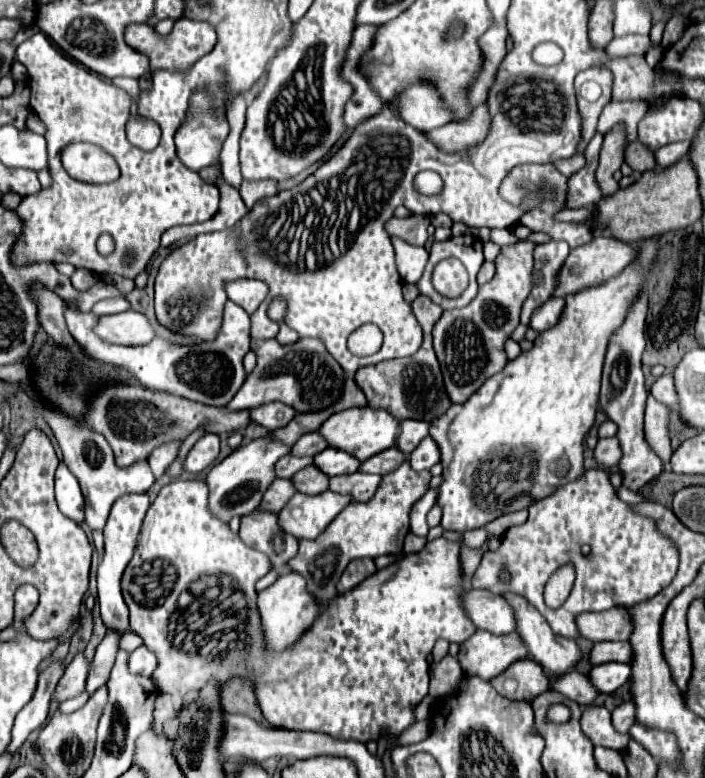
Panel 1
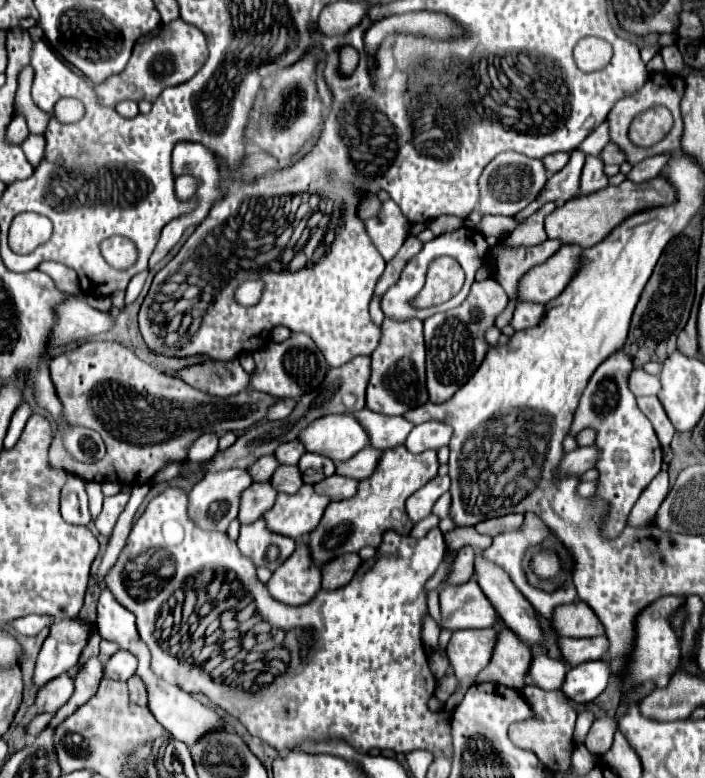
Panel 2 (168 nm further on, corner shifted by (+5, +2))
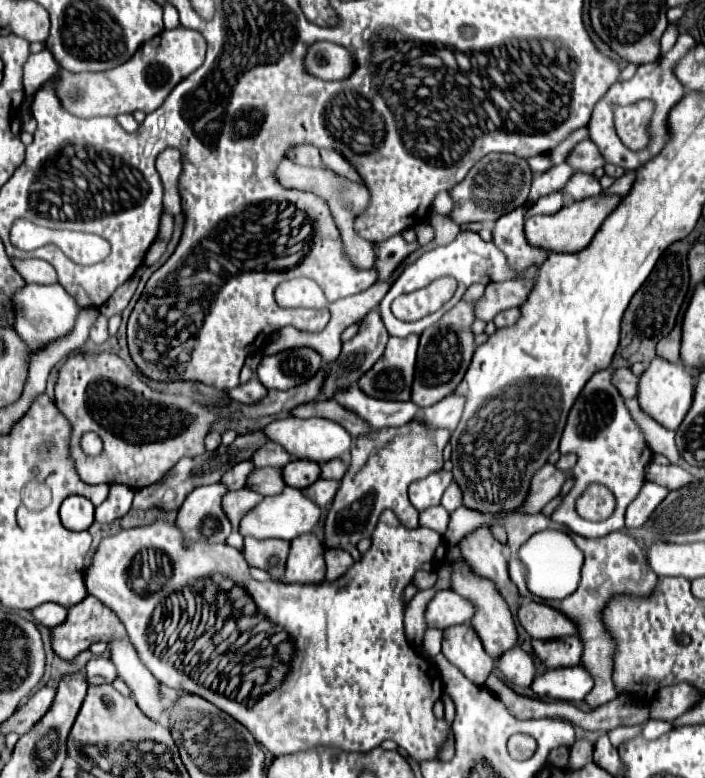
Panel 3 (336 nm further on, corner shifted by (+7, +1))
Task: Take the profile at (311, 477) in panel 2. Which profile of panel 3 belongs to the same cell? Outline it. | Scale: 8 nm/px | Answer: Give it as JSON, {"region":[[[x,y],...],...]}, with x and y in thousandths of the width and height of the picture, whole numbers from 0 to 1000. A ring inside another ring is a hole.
{"region":[[[413,591],[404,602],[401,602],[401,617],[407,625],[430,630],[438,622],[444,622],[447,617],[452,617],[452,596],[441,594],[441,591]]]}

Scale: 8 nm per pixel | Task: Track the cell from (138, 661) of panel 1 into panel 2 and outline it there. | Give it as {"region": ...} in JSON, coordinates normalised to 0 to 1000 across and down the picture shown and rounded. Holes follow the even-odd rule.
{"region":[[[166,837],[149,852],[149,868],[166,875],[180,875],[194,862],[194,844],[183,837]]]}

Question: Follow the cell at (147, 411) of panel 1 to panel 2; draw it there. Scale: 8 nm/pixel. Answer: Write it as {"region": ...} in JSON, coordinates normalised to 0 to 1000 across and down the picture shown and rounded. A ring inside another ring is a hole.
{"region":[[[123,438],[123,441],[112,443],[109,449],[95,449],[92,454],[72,459],[70,477],[72,477],[72,487],[78,492],[81,508],[89,518],[89,533],[92,533],[95,544],[118,546],[118,549],[126,549],[126,551],[143,557],[149,575],[152,575],[146,593],[129,595],[129,598],[106,595],[89,577],[84,554],[81,554],[81,559],[72,569],[72,577],[70,577],[70,593],[75,600],[87,600],[89,605],[101,605],[104,611],[112,611],[121,618],[138,618],[138,621],[149,621],[149,618],[163,618],[169,623],[209,621],[240,593],[262,593],[268,572],[282,559],[288,559],[288,557],[316,559],[322,554],[348,554],[356,546],[362,546],[365,541],[373,541],[379,523],[384,523],[384,518],[393,515],[390,510],[373,508],[367,503],[342,503],[342,505],[319,510],[319,513],[291,508],[285,503],[271,500],[257,487],[245,487],[245,485],[228,479],[226,474],[220,474],[217,469],[200,464],[180,446],[174,446],[169,441],[155,441],[155,438]]]}

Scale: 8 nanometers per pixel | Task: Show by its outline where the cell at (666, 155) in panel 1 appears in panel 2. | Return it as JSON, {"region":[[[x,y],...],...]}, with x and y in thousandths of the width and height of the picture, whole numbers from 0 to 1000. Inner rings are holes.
{"region":[[[952,197],[926,199],[926,202],[921,202],[921,204],[898,212],[898,217],[889,225],[889,230],[895,230],[898,235],[909,235],[909,233],[918,233],[918,230],[926,230],[929,225],[935,225],[946,215],[949,202],[952,202]]]}

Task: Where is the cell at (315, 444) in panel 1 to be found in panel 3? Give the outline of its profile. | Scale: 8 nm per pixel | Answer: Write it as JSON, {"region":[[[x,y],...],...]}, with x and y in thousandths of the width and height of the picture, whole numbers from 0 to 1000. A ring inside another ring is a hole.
{"region":[[[387,568],[373,571],[373,573],[356,586],[356,594],[359,594],[362,602],[376,602],[376,599],[401,602],[410,591],[413,591],[410,581],[404,581],[396,571],[387,571]]]}

